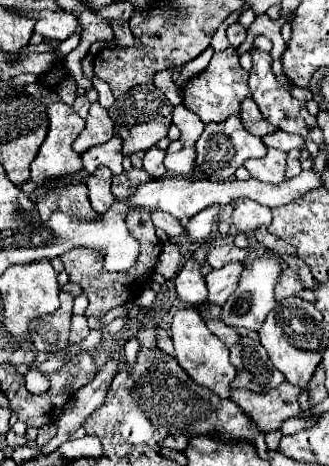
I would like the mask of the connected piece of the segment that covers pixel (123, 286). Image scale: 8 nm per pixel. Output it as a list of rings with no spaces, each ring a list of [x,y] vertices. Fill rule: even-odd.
[[[133,211],[127,217],[127,225],[129,231],[133,233],[133,237],[137,237],[137,241],[141,243],[141,251],[139,251],[139,259],[137,265],[125,273],[109,273],[103,267],[101,261],[101,253],[93,251],[93,249],[77,249],[77,251],[69,251],[65,255],[61,255],[61,261],[65,265],[65,271],[69,273],[69,281],[79,283],[83,287],[83,293],[89,297],[89,307],[85,311],[85,317],[97,317],[101,319],[107,311],[111,311],[117,305],[125,305],[133,299],[137,299],[145,287],[145,283],[151,279],[153,269],[157,265],[157,257],[161,253],[161,241],[155,235],[155,225],[151,221],[149,211]]]

